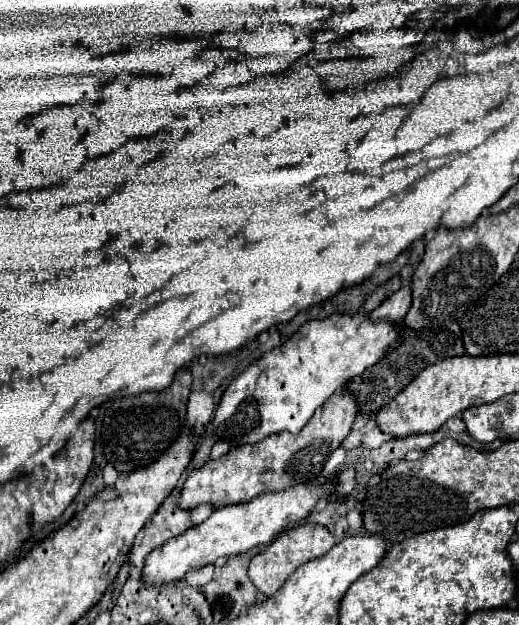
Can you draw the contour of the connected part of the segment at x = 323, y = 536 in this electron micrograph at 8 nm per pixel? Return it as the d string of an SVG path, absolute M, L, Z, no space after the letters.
M305 523L305 525L299 525L295 529L289 529L285 533L281 533L273 543L269 543L261 553L257 553L251 563L249 563L249 577L253 581L253 585L265 593L267 597L269 595L275 595L283 583L287 581L287 577L303 563L307 563L309 559L317 559L321 555L325 555L333 545L337 543L337 537L331 535L327 531L327 527L323 525L317 525L317 523Z

